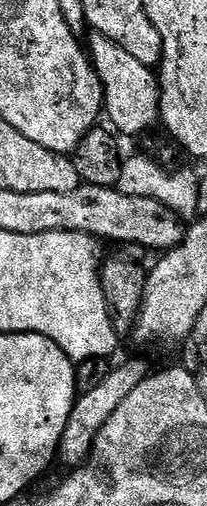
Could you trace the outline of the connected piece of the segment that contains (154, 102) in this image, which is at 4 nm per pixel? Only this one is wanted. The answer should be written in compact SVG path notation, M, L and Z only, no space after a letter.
M97 32L89 36L91 38L90 46L88 42L88 57L102 81L104 114L107 119L110 117L109 125L119 135L127 134L130 138L148 133L154 125L157 127L160 122L158 105L162 99L162 92L155 71L140 64L136 56L131 56L125 48L120 48L120 44L108 40L108 36Z

